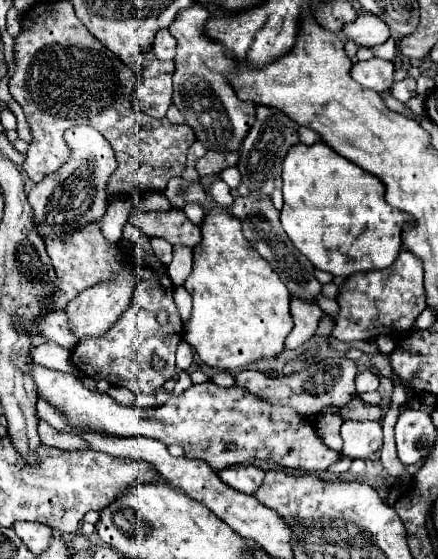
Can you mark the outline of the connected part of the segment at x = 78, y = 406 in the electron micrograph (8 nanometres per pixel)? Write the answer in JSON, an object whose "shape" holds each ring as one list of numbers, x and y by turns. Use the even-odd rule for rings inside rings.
{"shape":[[29,363,29,371,35,379,37,393,45,397,57,411,65,413,73,427,117,437,145,435,165,445,175,443,185,449,185,457,205,461,217,471,233,465,243,465,253,457,271,459,293,469,301,467,307,471,323,471,339,457,337,451,325,447,315,431,315,423,297,415,289,407,267,403,241,387,223,389,207,381,201,385,191,385,179,397,169,397,167,403,161,407,137,409,119,405,107,393,87,389,73,375,51,371,35,363]]}

